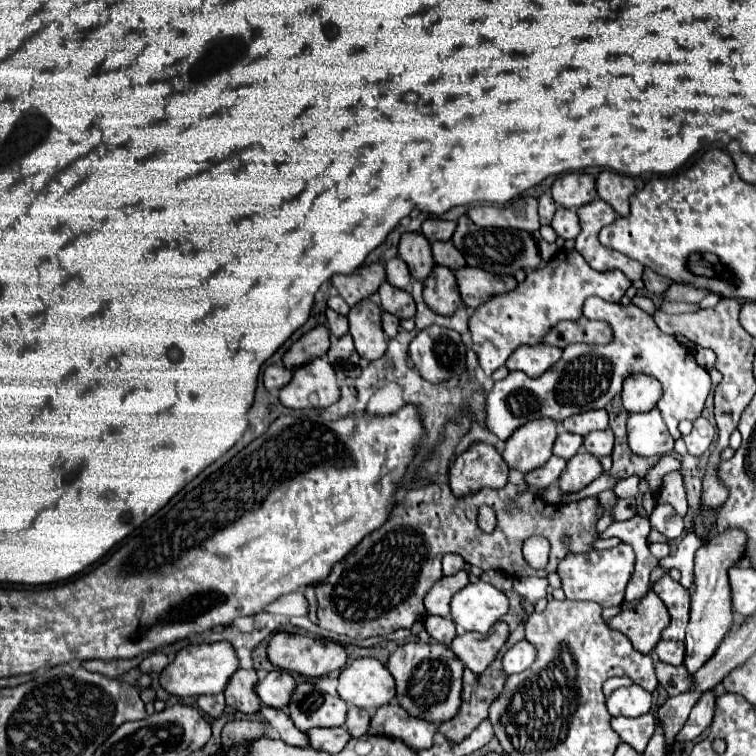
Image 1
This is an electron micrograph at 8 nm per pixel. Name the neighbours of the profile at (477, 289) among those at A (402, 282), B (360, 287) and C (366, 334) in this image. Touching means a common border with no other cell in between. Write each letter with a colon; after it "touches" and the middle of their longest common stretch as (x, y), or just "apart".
A: apart
B: apart
C: apart

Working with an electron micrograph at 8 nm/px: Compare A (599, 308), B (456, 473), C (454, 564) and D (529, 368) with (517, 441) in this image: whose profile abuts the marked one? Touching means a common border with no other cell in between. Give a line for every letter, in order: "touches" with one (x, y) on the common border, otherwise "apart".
A: touches (531, 420)
B: touches (505, 461)
C: apart
D: apart

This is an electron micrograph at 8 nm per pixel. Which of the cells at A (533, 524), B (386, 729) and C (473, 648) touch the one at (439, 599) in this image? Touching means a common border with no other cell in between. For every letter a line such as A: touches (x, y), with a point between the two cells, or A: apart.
A: touches (426, 593)
B: apart
C: apart

